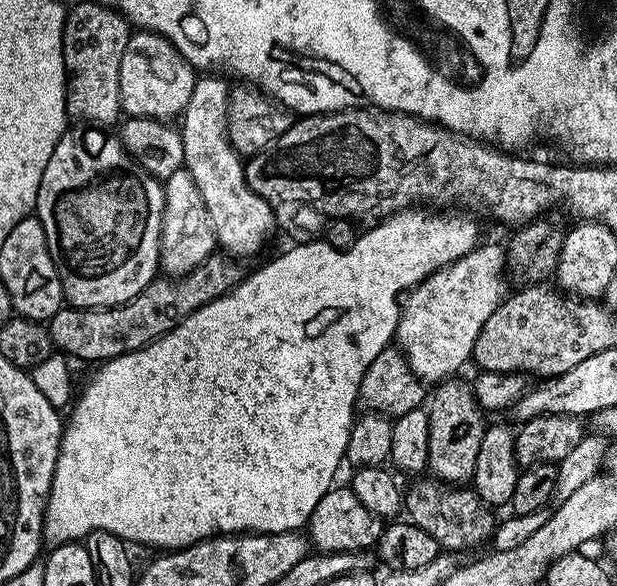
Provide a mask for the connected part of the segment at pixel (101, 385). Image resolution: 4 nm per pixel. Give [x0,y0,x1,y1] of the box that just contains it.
[43,208,479,552]

